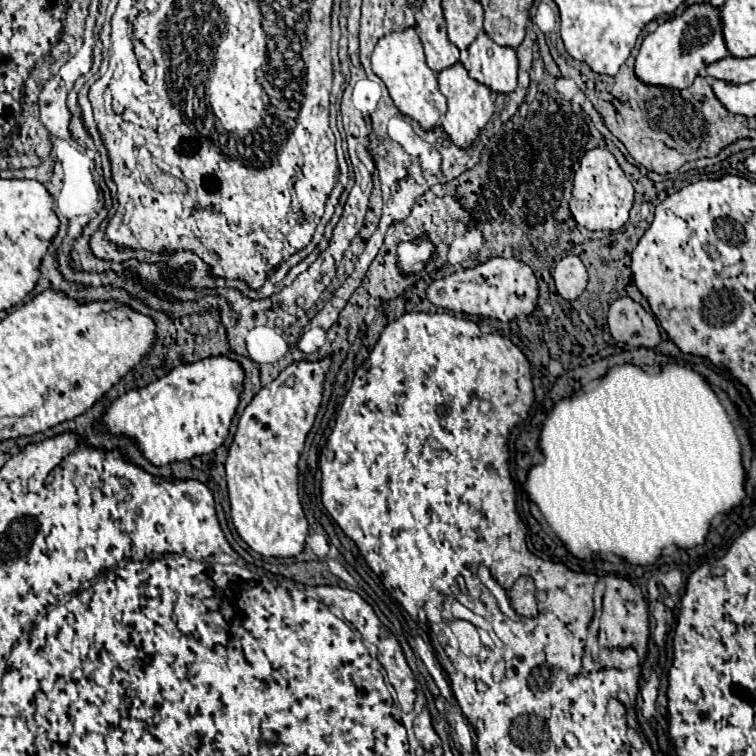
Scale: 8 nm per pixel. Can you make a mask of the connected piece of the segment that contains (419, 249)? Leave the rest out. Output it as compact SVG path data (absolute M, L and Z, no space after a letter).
M415 240L415 242L403 242L397 248L399 254L399 264L407 274L419 272L425 262L431 258L433 254L433 246L425 240Z

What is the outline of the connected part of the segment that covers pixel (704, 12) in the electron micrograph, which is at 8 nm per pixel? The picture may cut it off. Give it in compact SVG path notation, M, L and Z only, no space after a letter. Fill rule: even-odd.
M707 4L689 6L681 16L671 22L659 24L659 28L645 36L639 54L635 58L635 76L647 86L665 86L685 90L699 76L701 68L729 56L725 42L721 40L721 20L717 8Z

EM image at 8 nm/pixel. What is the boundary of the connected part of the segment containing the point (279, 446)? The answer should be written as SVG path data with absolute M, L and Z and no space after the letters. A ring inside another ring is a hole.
M325 358L287 366L249 402L229 446L225 472L231 520L237 534L261 556L291 558L305 548L307 518L297 494L297 462L321 404L323 378L329 364L329 358Z

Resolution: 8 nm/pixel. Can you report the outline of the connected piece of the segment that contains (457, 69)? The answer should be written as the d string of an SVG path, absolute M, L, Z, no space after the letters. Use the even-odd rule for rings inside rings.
M457 62L453 68L447 68L437 78L439 78L439 90L447 98L447 104L449 104L447 114L443 116L441 128L447 132L447 136L451 138L451 142L457 148L469 148L469 146L473 146L479 132L485 128L485 124L493 116L493 94L489 92L489 88L485 88L483 84L477 84L473 78L469 78L469 74L465 72L461 62Z

